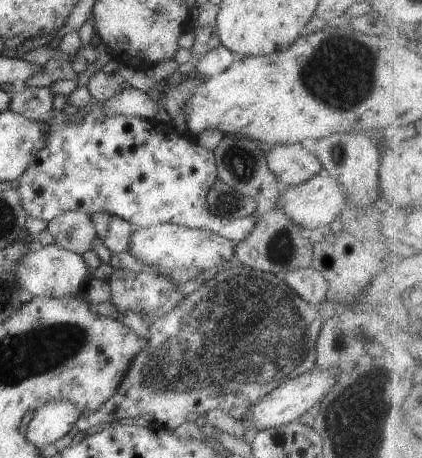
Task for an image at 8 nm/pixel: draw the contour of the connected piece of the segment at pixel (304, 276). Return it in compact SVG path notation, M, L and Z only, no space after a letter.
M313 267L288 270L283 280L306 302L318 304L326 300L329 284L323 274Z

